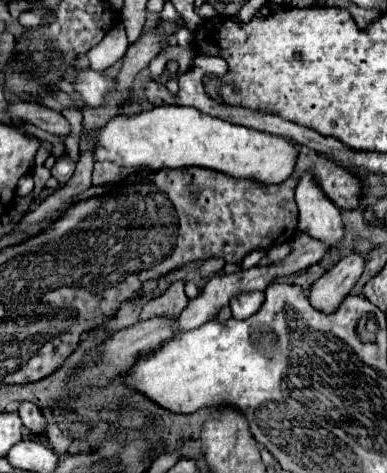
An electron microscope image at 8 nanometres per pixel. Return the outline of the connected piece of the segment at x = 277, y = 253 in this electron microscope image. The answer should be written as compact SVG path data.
M291 242L289 244L283 244L283 246L275 246L267 252L267 260L269 262L279 262L283 258L287 258L287 254L291 252Z

